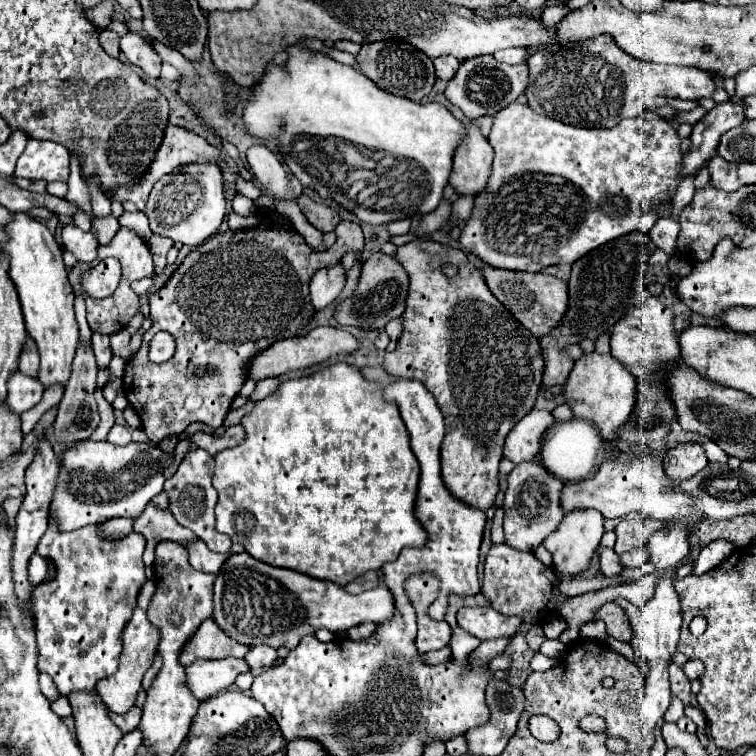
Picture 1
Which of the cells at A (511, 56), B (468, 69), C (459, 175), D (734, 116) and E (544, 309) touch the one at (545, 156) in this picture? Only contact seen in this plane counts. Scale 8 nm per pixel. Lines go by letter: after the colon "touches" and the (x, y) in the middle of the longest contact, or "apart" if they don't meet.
A: apart
B: touches (504, 107)
C: touches (491, 164)
D: touches (681, 167)
E: touches (513, 269)

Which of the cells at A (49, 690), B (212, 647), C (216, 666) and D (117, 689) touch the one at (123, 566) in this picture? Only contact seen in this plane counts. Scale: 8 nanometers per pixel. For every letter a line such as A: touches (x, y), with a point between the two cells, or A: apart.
A: touches (52, 681)
B: apart
C: apart
D: touches (120, 652)

